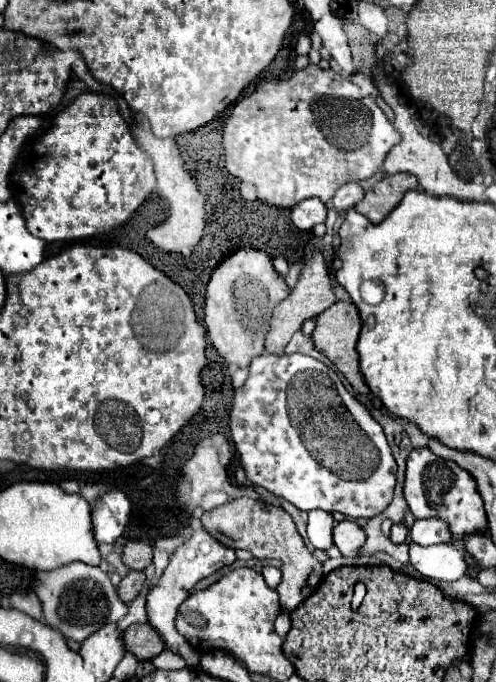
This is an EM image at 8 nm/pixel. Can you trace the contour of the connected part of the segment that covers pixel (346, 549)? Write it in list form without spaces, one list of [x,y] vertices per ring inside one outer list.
[[[341,521],[333,529],[333,543],[345,557],[355,557],[359,547],[365,543],[365,533],[353,521]]]

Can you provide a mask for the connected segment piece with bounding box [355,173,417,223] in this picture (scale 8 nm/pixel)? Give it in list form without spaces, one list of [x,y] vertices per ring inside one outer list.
[[[409,173],[389,175],[379,181],[373,189],[365,193],[365,197],[355,205],[355,209],[365,215],[371,223],[381,223],[403,199],[409,189],[417,187],[417,177]]]

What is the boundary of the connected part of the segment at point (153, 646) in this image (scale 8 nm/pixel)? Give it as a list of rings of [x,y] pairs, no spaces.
[[[149,623],[131,625],[125,631],[123,639],[125,639],[127,651],[135,653],[139,661],[149,661],[149,659],[157,657],[165,649],[165,641],[157,633],[157,629],[153,625],[149,625]]]

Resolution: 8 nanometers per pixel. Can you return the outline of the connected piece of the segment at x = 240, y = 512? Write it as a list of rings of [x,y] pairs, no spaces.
[[[239,497],[213,511],[203,513],[201,523],[225,547],[247,549],[257,559],[281,559],[283,561],[283,569],[281,569],[283,581],[277,587],[283,611],[293,611],[301,601],[305,601],[319,587],[319,583],[323,579],[321,563],[305,547],[301,535],[295,529],[293,519],[281,507],[263,503],[261,499]]]

